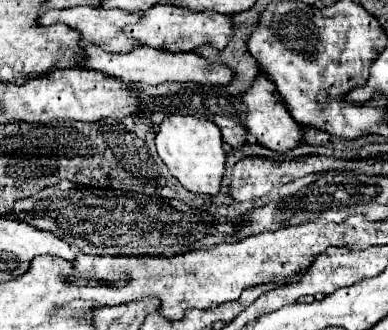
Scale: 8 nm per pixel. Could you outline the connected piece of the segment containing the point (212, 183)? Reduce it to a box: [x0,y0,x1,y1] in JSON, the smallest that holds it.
[155,115,225,195]

